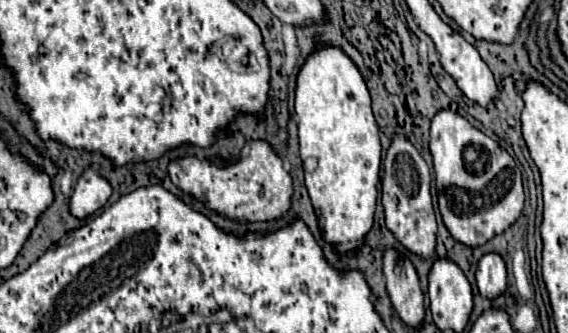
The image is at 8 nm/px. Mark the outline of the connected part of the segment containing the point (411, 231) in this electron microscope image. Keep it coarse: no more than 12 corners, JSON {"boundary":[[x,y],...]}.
{"boundary":[[404,135],[382,163],[386,227],[424,259],[436,245],[430,169]]}

